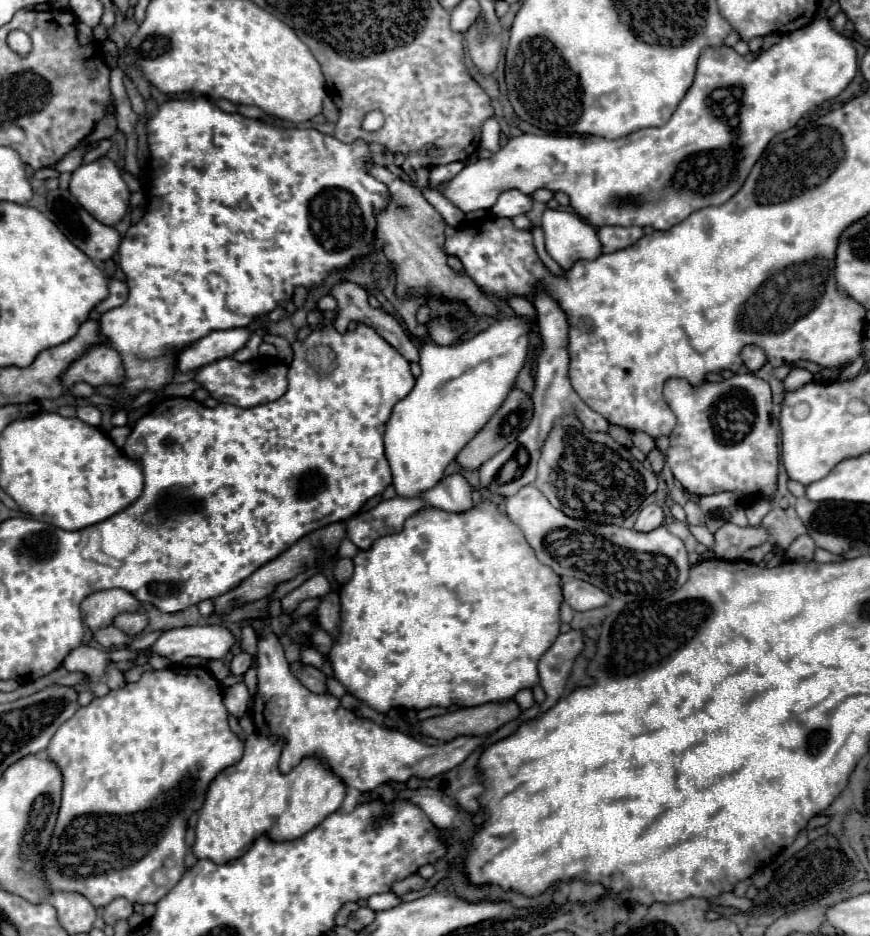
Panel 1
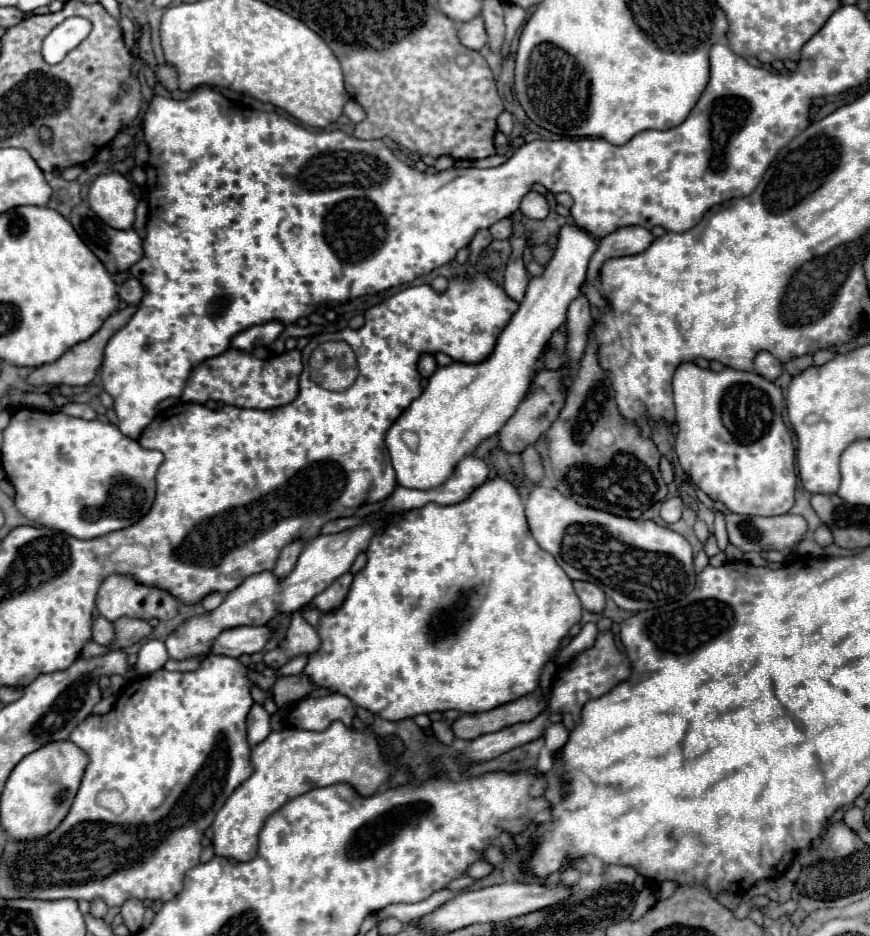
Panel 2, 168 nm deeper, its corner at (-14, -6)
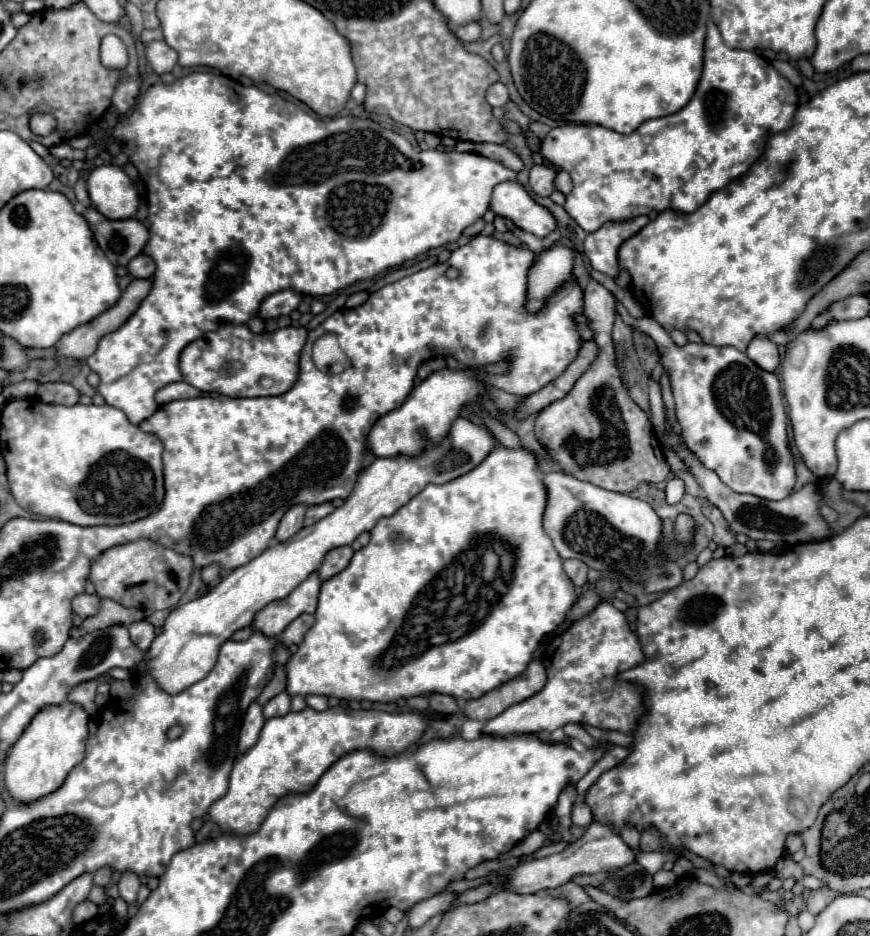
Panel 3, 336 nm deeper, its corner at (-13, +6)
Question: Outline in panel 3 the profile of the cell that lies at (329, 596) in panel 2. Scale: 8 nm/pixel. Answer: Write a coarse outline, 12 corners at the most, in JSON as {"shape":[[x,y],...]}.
{"shape":[[338,546],[324,556],[318,570],[322,580],[348,566],[354,550]]}

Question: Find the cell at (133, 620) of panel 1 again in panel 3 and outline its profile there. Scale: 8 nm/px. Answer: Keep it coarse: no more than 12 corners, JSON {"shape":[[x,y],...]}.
{"shape":[[102,600],[98,614],[80,624],[82,632],[144,620],[138,608]]}

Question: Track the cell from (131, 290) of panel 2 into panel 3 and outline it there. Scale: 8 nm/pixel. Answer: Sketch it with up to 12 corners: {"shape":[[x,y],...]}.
{"shape":[[146,254],[128,264],[132,278],[152,278],[156,264]]}

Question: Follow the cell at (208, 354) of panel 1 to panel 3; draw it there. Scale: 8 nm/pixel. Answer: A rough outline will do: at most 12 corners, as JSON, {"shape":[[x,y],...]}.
{"shape":[[276,292],[260,306],[262,318],[290,314],[302,302],[298,292]]}

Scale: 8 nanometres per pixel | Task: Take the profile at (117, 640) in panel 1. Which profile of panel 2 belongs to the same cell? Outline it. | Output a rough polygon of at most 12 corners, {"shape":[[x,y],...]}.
{"shape":[[103,616],[93,622],[93,640],[109,646],[115,628]]}

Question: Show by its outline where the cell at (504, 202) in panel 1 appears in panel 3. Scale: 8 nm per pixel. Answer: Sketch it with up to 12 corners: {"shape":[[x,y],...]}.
{"shape":[[544,164],[530,168],[530,188],[540,196],[554,192],[556,170]]}

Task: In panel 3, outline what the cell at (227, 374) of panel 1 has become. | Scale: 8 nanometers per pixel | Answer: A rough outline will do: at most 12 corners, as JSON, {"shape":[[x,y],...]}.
{"shape":[[220,324],[180,354],[184,382],[234,398],[298,378],[304,326]]}

